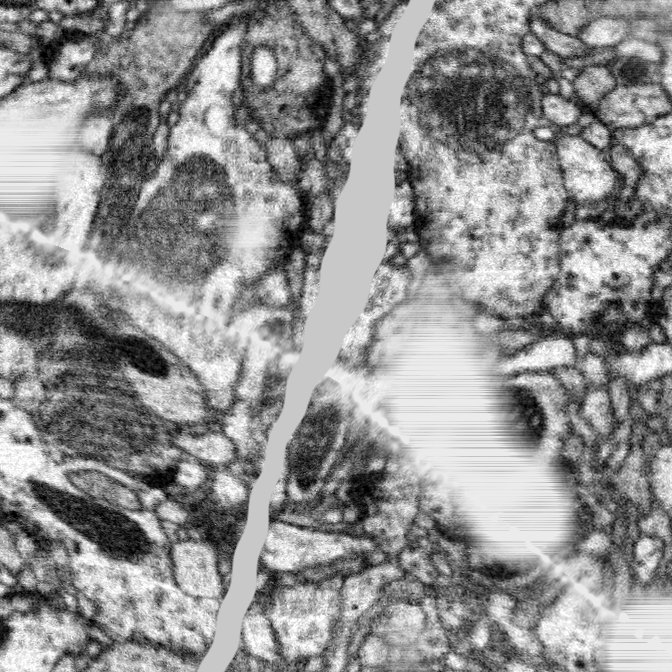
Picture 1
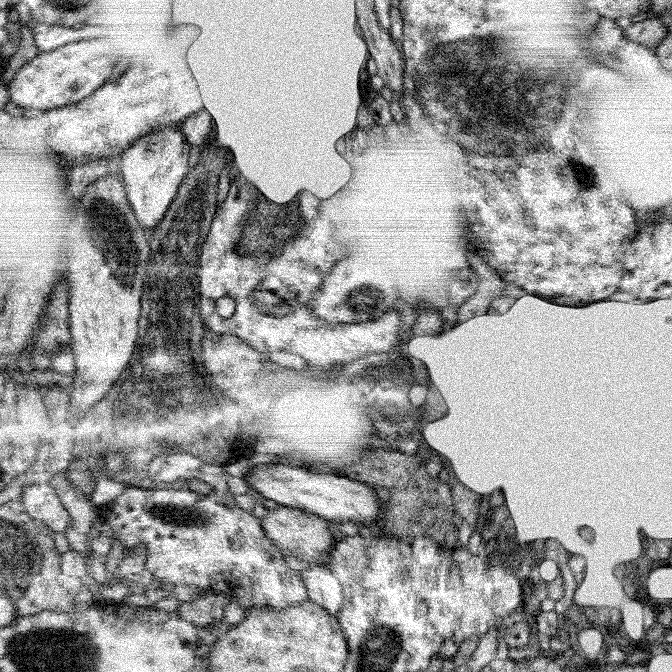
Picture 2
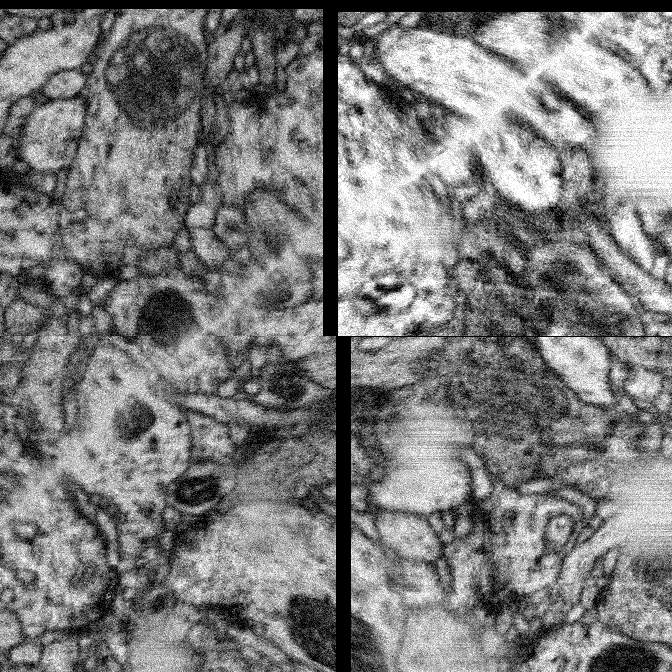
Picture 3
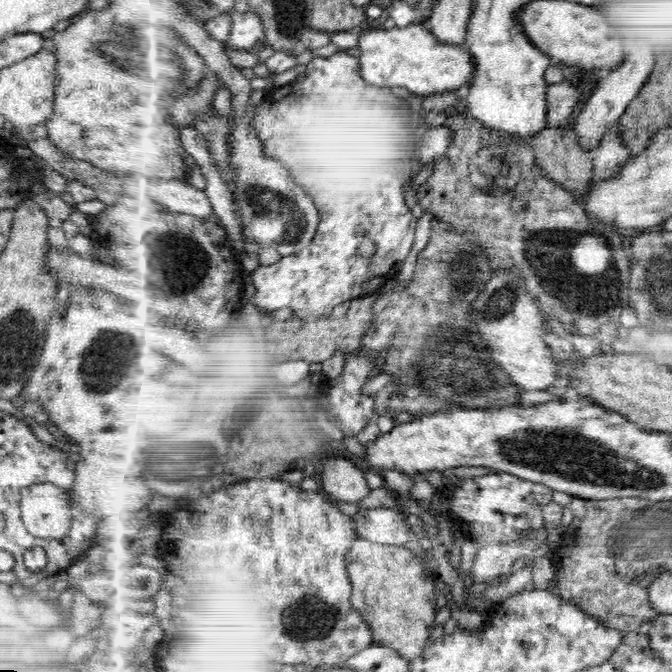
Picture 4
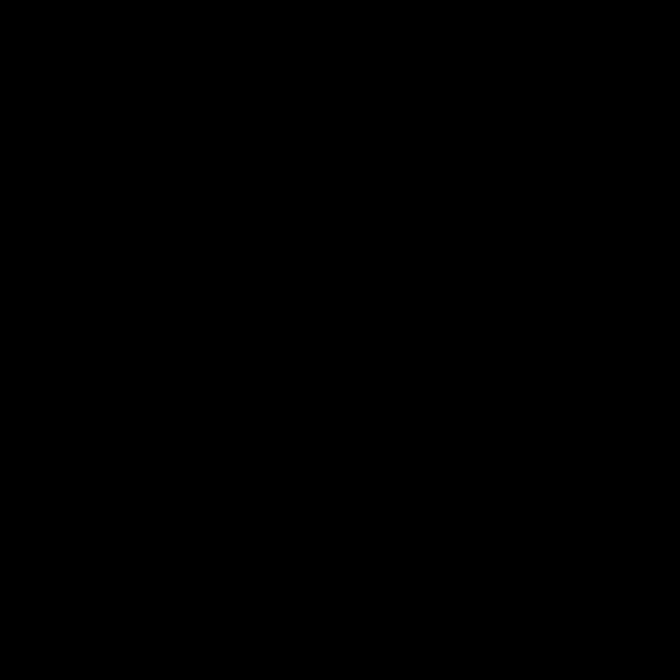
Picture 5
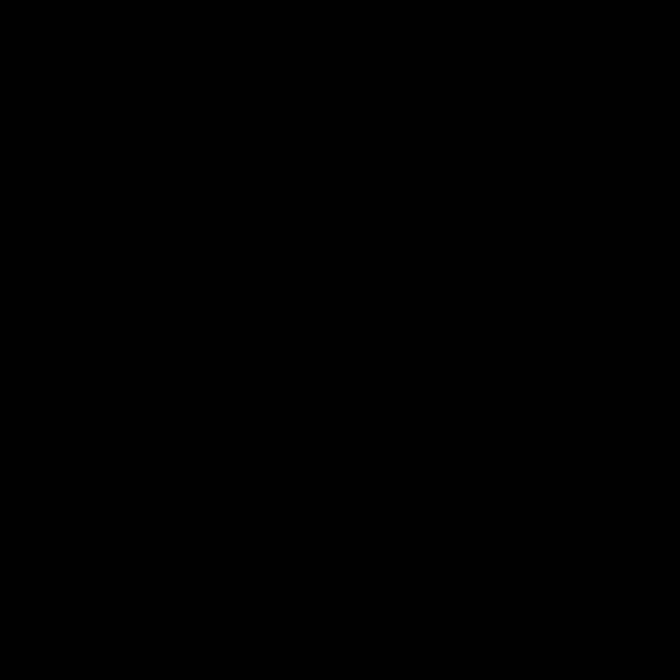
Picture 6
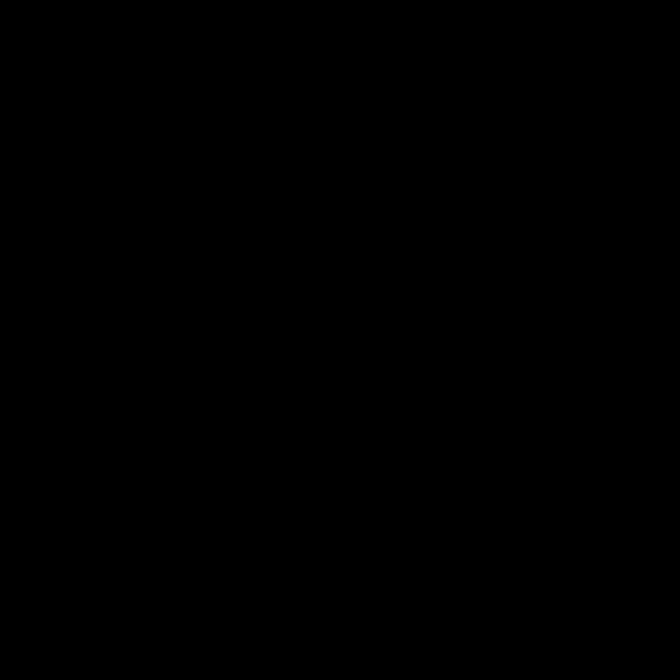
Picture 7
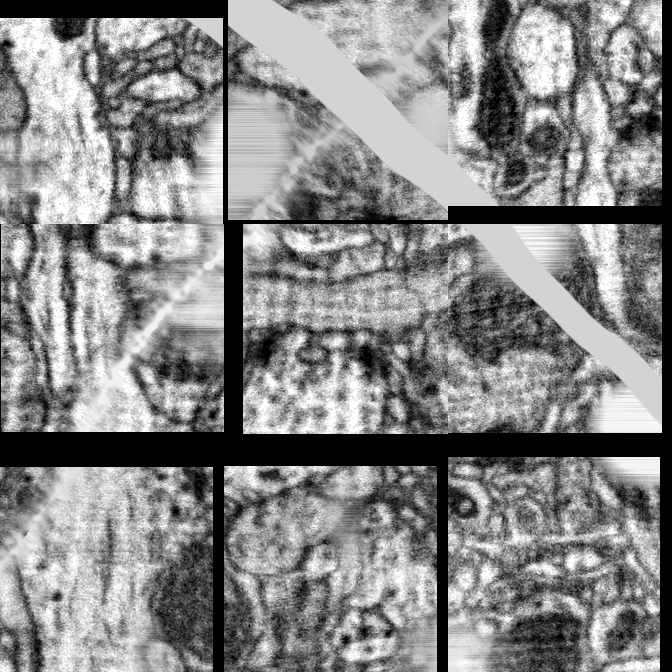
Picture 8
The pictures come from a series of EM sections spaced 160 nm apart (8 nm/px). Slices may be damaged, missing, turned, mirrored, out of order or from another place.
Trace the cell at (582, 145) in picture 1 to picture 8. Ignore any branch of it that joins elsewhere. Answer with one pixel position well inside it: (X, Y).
(542, 47)

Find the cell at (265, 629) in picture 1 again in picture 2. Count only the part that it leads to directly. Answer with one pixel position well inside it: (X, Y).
(325, 589)

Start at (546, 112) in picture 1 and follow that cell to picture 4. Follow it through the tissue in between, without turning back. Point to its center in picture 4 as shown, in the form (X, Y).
(15, 48)

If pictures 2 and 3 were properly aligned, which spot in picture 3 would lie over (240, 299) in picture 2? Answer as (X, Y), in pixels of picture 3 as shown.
(417, 306)

